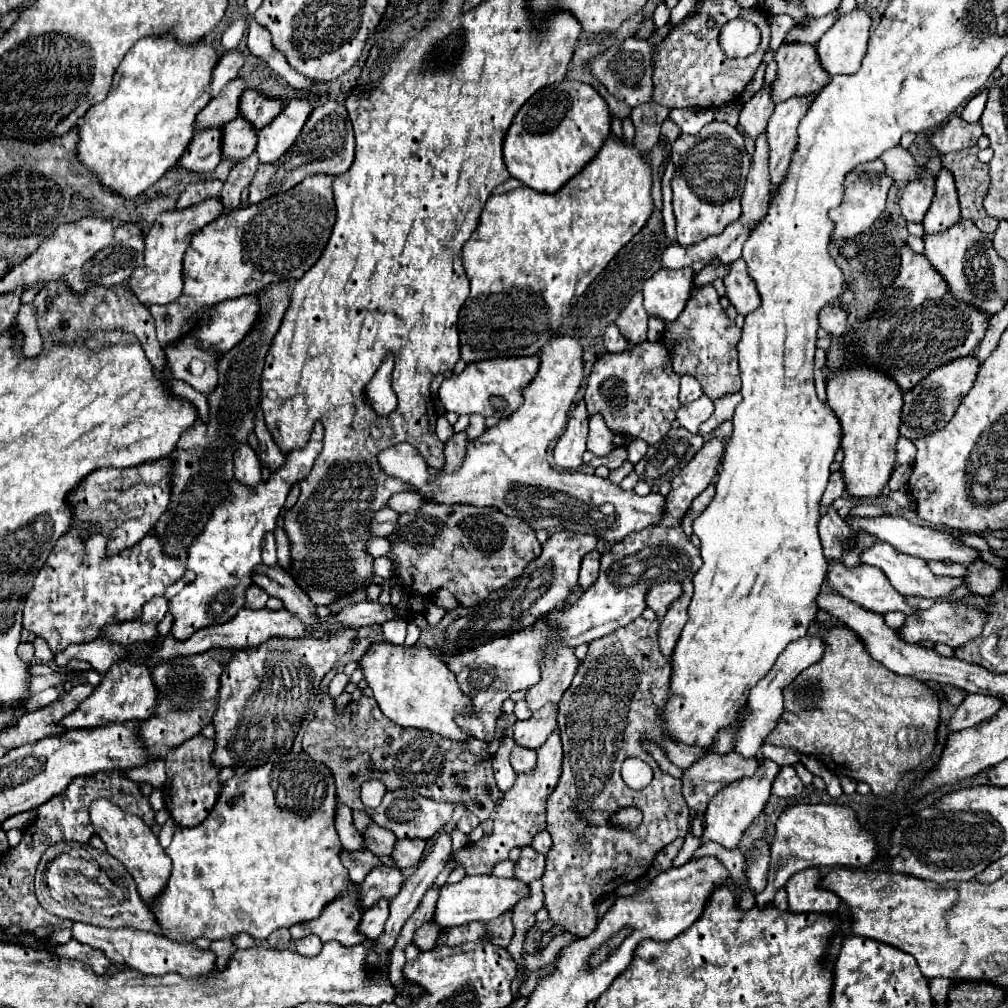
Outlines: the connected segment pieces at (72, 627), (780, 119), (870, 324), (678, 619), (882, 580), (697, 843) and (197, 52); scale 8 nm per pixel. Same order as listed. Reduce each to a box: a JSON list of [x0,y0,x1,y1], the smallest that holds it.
[[24,529,186,653],[768,99,812,189],[826,245,988,393],[658,581,692,661],[828,561,918,615],[674,833,701,867],[78,35,216,199]]

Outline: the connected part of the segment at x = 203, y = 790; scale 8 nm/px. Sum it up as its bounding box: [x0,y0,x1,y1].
[162,735,222,827]

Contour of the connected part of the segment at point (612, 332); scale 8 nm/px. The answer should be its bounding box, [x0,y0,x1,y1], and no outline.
[604,325,628,353]

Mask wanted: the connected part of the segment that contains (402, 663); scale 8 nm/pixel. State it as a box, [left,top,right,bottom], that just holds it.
[358,643,474,747]

